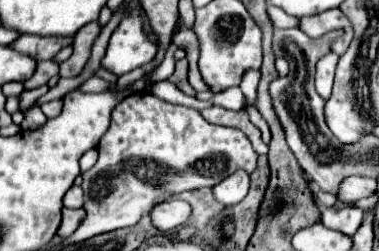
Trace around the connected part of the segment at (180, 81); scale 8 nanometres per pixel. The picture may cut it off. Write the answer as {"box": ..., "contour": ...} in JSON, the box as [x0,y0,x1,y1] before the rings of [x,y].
{"box":[171,59,197,95],"contour":[[[181,59],[177,61],[177,67],[175,67],[175,73],[171,75],[171,81],[187,95],[195,95],[197,91],[189,85],[189,79],[187,79],[187,59]]]}

